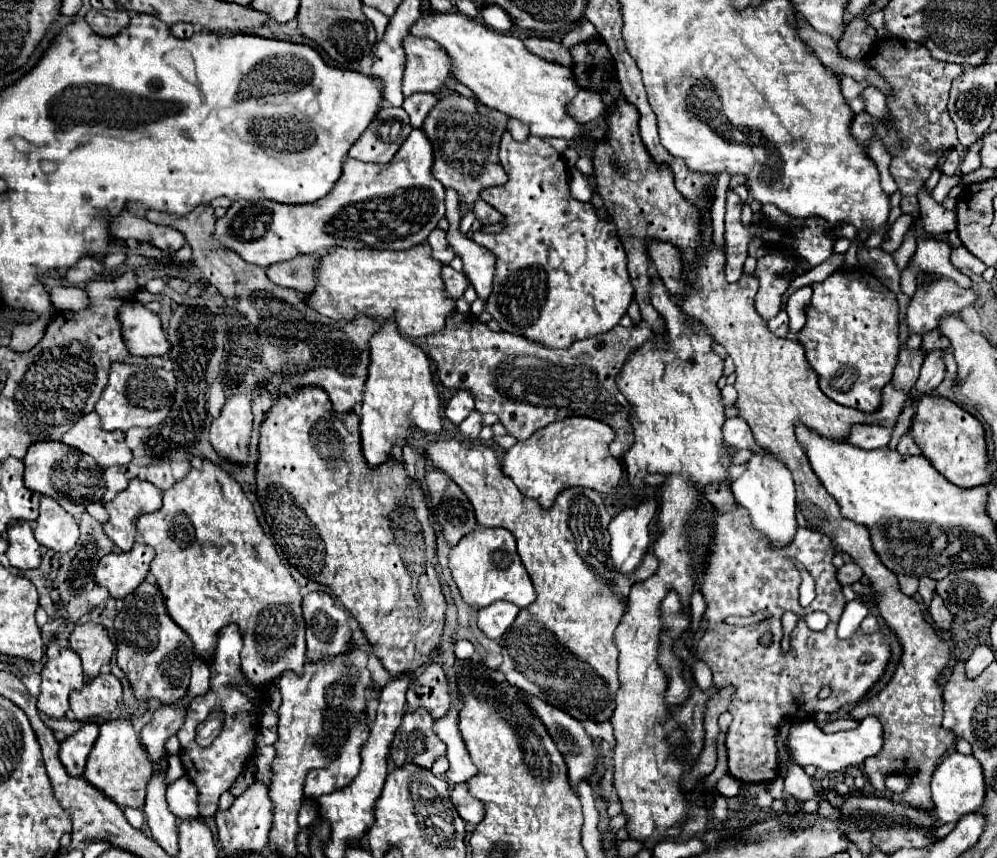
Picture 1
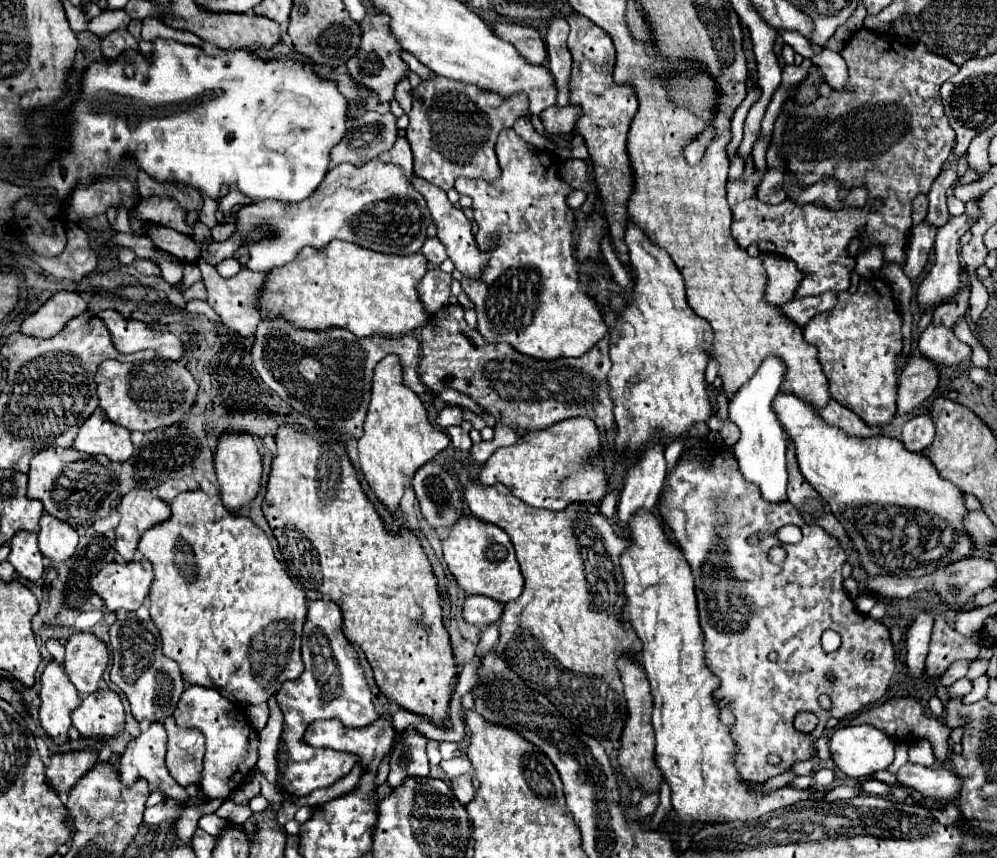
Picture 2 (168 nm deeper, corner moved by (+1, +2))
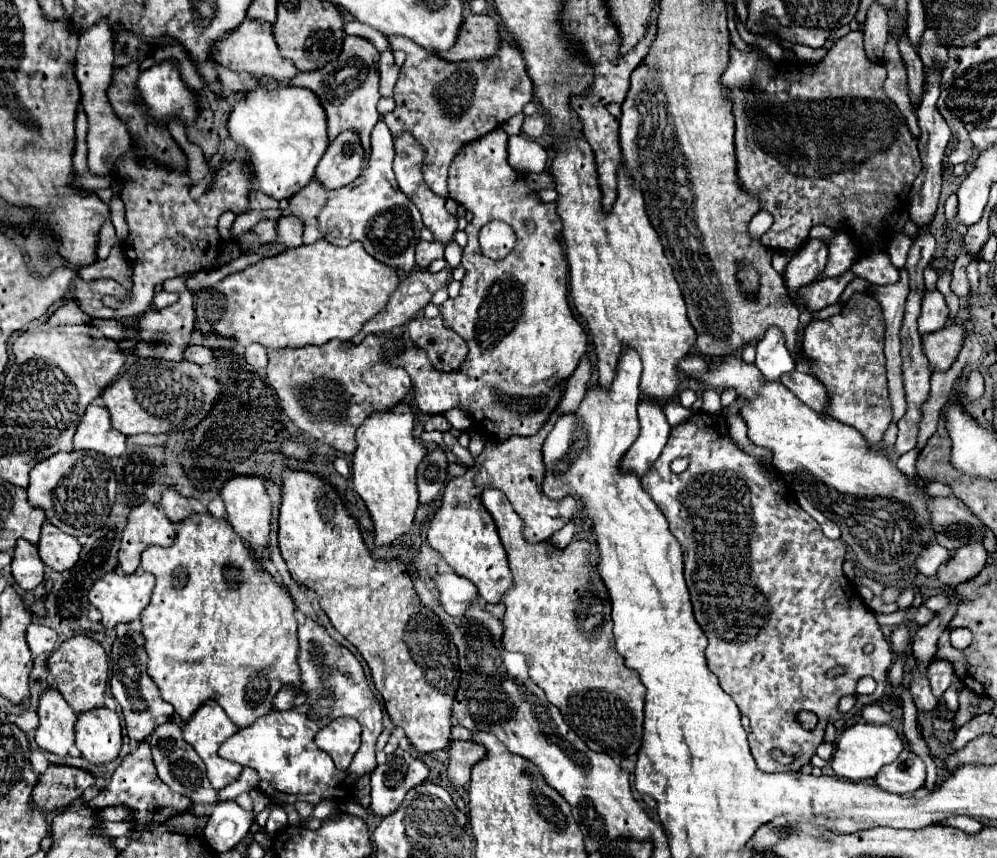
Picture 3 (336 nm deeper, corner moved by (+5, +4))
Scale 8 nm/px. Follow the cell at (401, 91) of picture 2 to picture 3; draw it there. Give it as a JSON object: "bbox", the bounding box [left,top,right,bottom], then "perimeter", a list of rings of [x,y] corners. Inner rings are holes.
{"bbox":[380,50,400,98],"perimeter":[[[390,50],[382,52],[382,58],[380,58],[380,94],[382,96],[386,98],[394,96],[394,86],[398,82],[398,76],[400,76],[400,66],[396,66],[392,52]]]}

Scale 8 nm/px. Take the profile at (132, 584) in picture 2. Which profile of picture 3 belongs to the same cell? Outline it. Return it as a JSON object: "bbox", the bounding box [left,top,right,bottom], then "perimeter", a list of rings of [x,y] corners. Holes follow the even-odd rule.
{"bbox":[88,568,154,628],"perimeter":[[[138,568],[134,574],[118,574],[118,572],[106,572],[100,580],[94,582],[94,586],[88,592],[88,600],[102,612],[102,624],[106,628],[114,628],[118,622],[132,622],[140,616],[140,612],[150,602],[154,588],[154,576]]]}

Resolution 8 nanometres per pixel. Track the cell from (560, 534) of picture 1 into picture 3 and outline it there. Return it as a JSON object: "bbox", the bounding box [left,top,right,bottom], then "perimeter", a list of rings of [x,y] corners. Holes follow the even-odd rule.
{"bbox":[482,488,646,756],"perimeter":[[[486,488],[482,492],[482,504],[498,526],[498,534],[506,548],[508,564],[514,576],[514,586],[502,598],[506,606],[502,646],[510,652],[522,652],[526,656],[530,678],[546,692],[546,698],[558,706],[566,724],[588,744],[588,748],[614,756],[636,754],[642,742],[642,708],[646,688],[638,680],[638,672],[626,668],[624,656],[620,656],[614,648],[610,594],[602,578],[596,574],[598,544],[586,538],[574,538],[566,548],[556,548],[550,540],[530,544],[522,532],[522,518],[514,512],[502,490]]]}

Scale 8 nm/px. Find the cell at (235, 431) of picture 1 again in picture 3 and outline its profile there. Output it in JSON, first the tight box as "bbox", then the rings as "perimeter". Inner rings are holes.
{"bbox":[220,474,270,558],"perimeter":[[[238,474],[232,476],[224,482],[222,490],[220,490],[220,498],[224,500],[226,506],[226,520],[232,524],[234,532],[238,536],[242,536],[242,540],[246,540],[248,544],[252,544],[252,550],[258,556],[266,556],[268,558],[268,532],[270,532],[270,498],[266,494],[264,488],[264,480],[260,476],[246,476],[246,474]]]}

